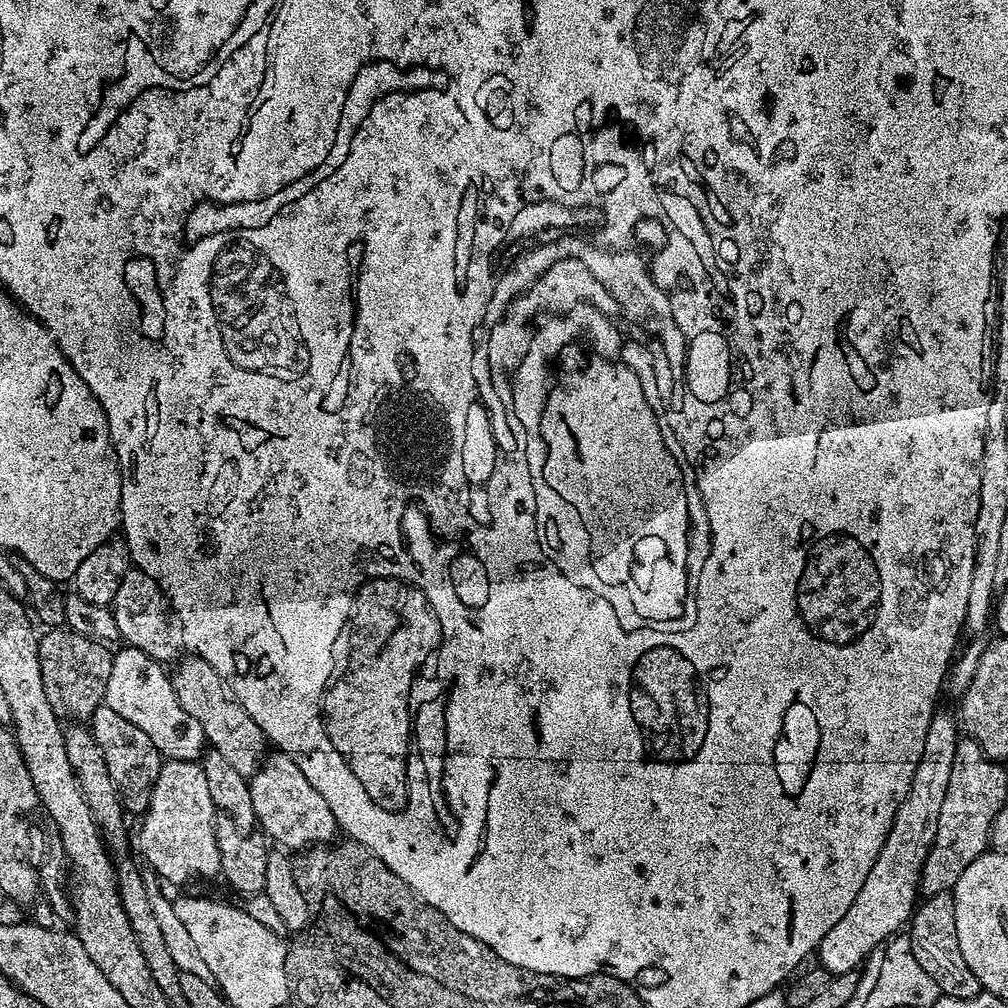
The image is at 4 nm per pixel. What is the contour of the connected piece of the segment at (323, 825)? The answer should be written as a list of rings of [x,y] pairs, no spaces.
[[[279,750],[269,753],[248,781],[257,825],[273,843],[276,841],[288,850],[303,850],[320,843],[331,843],[337,837],[339,824],[326,798],[310,786],[302,770],[288,755]]]

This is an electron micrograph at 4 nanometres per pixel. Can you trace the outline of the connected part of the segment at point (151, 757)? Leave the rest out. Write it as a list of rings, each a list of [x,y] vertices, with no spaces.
[[[101,704],[90,717],[92,736],[102,750],[102,758],[106,758],[106,770],[110,770],[110,778],[114,778],[114,786],[120,795],[120,805],[125,813],[142,814],[150,806],[150,798],[154,786],[158,782],[162,757],[158,746],[150,742],[150,734],[138,730],[134,722],[126,722],[118,710],[110,710],[108,704]]]

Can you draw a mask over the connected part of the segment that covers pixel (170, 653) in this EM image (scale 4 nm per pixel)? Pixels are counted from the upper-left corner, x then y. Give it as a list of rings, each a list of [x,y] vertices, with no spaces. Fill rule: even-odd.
[[[131,567],[122,579],[110,609],[115,616],[121,641],[129,647],[140,649],[163,664],[173,663],[183,653],[185,642],[181,624],[171,612],[165,592],[144,571]]]

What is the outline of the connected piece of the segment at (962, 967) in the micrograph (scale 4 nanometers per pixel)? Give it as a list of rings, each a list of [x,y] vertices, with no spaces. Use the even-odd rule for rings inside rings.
[[[952,892],[924,896],[919,901],[916,911],[912,913],[910,935],[917,953],[926,961],[926,967],[940,985],[943,995],[954,998],[980,995],[982,989],[978,978],[974,970],[966,966],[966,958],[962,958],[962,946],[958,946],[958,926],[954,922]]]

